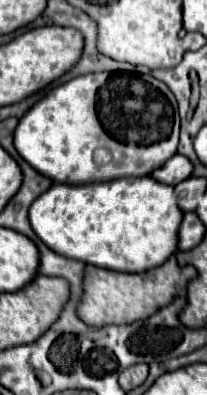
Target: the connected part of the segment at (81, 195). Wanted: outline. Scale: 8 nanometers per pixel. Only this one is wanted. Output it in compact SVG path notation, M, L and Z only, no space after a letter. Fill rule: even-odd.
M122 177L88 185L52 185L30 205L34 233L58 255L96 267L144 273L176 253L176 231L182 221L174 187L146 177Z

